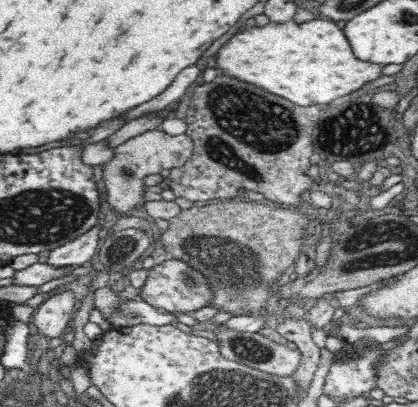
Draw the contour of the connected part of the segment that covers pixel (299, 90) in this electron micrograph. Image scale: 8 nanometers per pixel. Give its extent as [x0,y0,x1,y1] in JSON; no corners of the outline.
[216,19,382,107]

